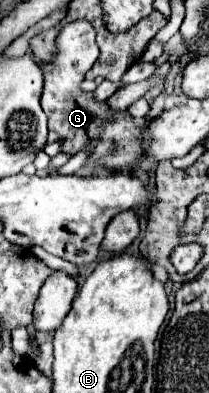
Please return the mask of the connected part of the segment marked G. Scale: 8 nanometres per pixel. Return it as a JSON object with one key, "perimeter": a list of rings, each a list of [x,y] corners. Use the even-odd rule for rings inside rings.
{"perimeter":[[[76,20],[72,24],[66,24],[58,34],[56,54],[52,56],[52,60],[38,62],[44,74],[44,90],[40,96],[40,106],[48,116],[48,128],[50,128],[48,142],[62,140],[62,152],[76,154],[94,136],[102,134],[102,140],[88,162],[102,162],[110,168],[124,170],[142,152],[142,146],[138,142],[138,126],[132,120],[126,120],[124,114],[112,114],[104,102],[92,100],[90,92],[78,90],[78,84],[84,80],[84,74],[94,66],[98,58],[98,46],[94,38],[96,34],[90,22]]]}

